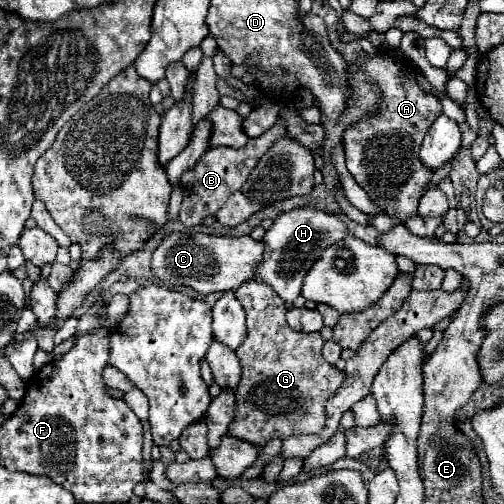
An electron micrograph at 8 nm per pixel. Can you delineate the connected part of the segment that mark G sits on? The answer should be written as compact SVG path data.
M248 281L236 293L236 299L242 303L248 321L248 337L238 347L236 355L242 365L240 379L240 399L236 401L236 417L230 425L230 435L246 439L256 447L264 447L270 439L286 439L290 435L318 434L325 425L326 401L344 381L344 371L338 371L322 357L322 337L320 333L302 333L294 331L286 323L286 307L278 293L262 281Z

